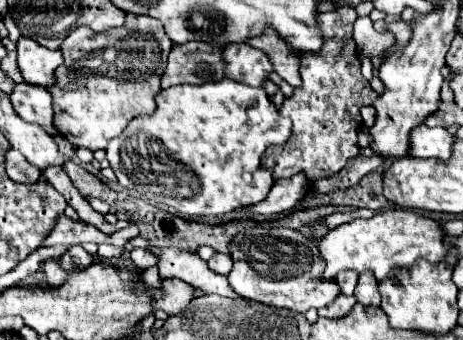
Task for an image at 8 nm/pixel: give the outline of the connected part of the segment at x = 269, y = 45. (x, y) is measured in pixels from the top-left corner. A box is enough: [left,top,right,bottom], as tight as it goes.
[250,27,300,87]

